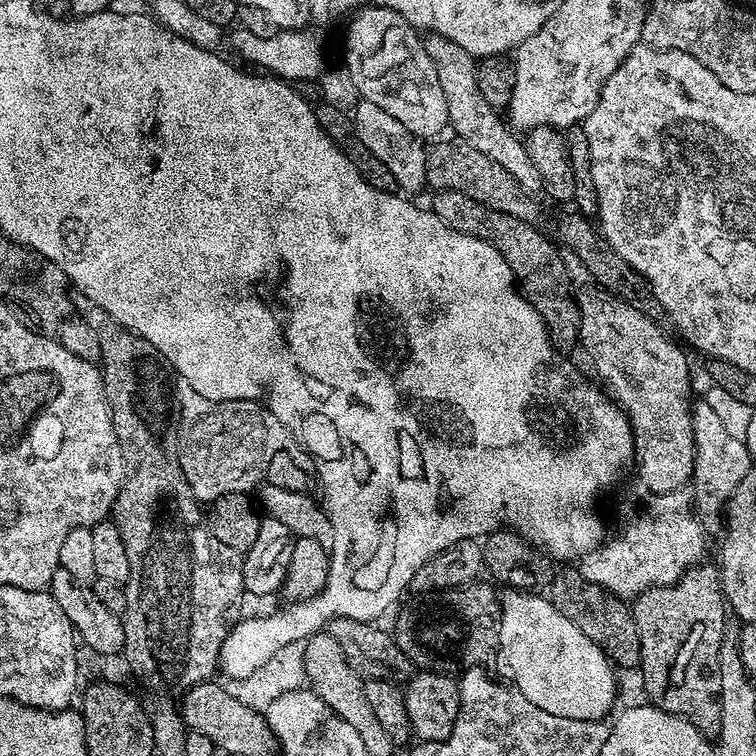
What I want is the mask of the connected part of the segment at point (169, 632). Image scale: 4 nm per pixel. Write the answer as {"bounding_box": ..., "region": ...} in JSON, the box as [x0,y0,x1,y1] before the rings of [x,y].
{"bounding_box":[74,295,245,694],"region":[[[77,295],[74,308],[79,319],[94,330],[94,338],[98,338],[98,347],[102,349],[104,393],[114,434],[120,439],[124,451],[124,484],[110,513],[110,519],[118,526],[118,534],[122,534],[122,543],[126,545],[126,558],[130,558],[130,578],[123,585],[126,606],[122,613],[122,656],[128,659],[133,674],[150,691],[183,694],[217,675],[222,642],[226,642],[230,630],[242,619],[245,611],[244,558],[241,553],[230,550],[230,546],[222,546],[222,542],[214,538],[205,513],[192,496],[180,469],[179,459],[168,453],[160,437],[164,432],[163,426],[151,420],[151,416],[168,416],[171,412],[173,415],[178,404],[168,361],[154,346],[150,346],[150,342],[117,324],[106,310],[99,308],[87,296]]]}

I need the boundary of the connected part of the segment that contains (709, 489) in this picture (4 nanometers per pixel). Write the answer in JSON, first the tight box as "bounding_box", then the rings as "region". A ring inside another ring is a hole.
{"bounding_box":[690,402,754,525],"region":[[[704,402],[693,403],[692,425],[694,426],[694,442],[696,443],[696,457],[694,470],[690,481],[690,491],[694,497],[694,511],[705,525],[721,523],[725,515],[728,499],[738,490],[738,482],[746,478],[746,474],[754,462],[746,450],[743,441],[738,441],[729,435],[724,424],[717,417],[716,411]]]}

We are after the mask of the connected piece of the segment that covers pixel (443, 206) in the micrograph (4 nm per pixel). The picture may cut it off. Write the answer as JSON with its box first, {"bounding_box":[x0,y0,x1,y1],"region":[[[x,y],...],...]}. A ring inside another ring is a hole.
{"bounding_box":[430,190,580,349],"region":[[[436,190],[431,195],[430,210],[438,218],[442,218],[444,224],[449,224],[462,234],[490,242],[500,251],[502,258],[506,258],[520,293],[544,319],[552,343],[561,349],[575,345],[580,339],[580,311],[568,279],[568,271],[560,257],[561,249],[547,235],[544,237],[536,224],[527,224],[525,220],[519,220],[510,214],[490,210],[482,202],[458,190]]]}

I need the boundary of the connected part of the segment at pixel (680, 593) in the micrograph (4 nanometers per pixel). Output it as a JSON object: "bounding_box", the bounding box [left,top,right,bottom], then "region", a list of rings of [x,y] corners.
{"bounding_box":[631,562,726,734],"region":[[[701,562],[695,564],[690,570],[686,570],[686,574],[682,574],[682,578],[678,578],[678,582],[667,584],[661,588],[651,588],[645,592],[641,592],[635,600],[631,601],[632,617],[640,631],[640,645],[642,646],[642,658],[638,675],[644,679],[644,692],[649,701],[655,704],[657,708],[661,708],[664,712],[669,712],[675,716],[680,716],[686,722],[690,722],[694,727],[705,734],[716,734],[720,730],[720,719],[722,718],[722,706],[720,705],[720,687],[722,686],[722,678],[720,677],[720,647],[726,639],[724,632],[724,612],[726,616],[726,601],[724,591],[720,589],[720,570],[715,563]]]}

